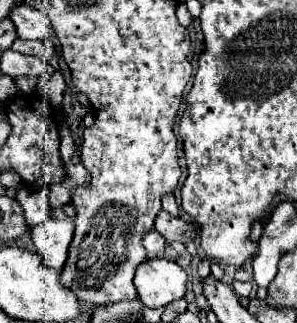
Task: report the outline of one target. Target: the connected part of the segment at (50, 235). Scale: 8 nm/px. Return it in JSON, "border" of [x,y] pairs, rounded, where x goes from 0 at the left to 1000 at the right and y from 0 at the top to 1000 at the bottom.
{"border":[[[168,675],[148,693],[114,700],[101,712],[101,728],[121,762],[118,777],[141,793],[141,805],[175,830],[209,836],[229,799],[229,762],[249,731],[249,681],[242,675],[222,675],[222,681]]]}

